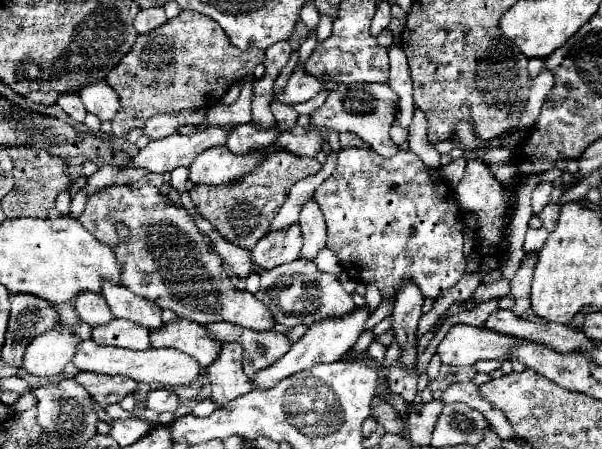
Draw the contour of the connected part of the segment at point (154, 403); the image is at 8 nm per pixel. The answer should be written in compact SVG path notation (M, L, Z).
M156 389L156 391L150 391L146 395L146 407L156 411L156 413L162 413L162 411L176 411L180 405L180 399L176 393L168 391L168 389Z

